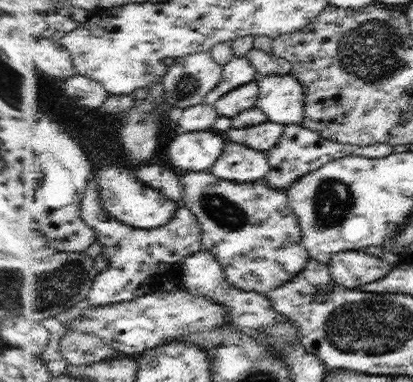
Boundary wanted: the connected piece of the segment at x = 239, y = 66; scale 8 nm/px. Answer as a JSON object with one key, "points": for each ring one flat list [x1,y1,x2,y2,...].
{"points":[[234,55,224,67,223,82,208,96,207,103,215,106,231,91,252,83,258,77,258,71,248,56]]}

